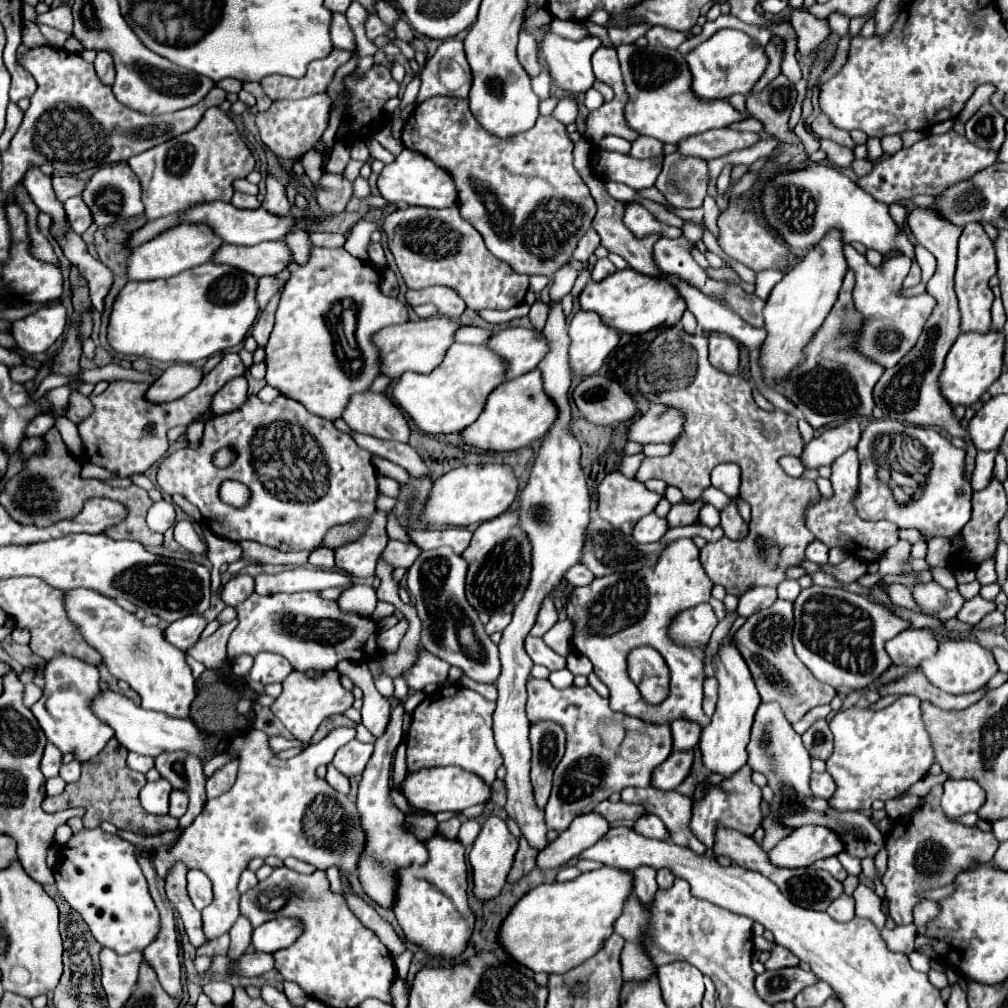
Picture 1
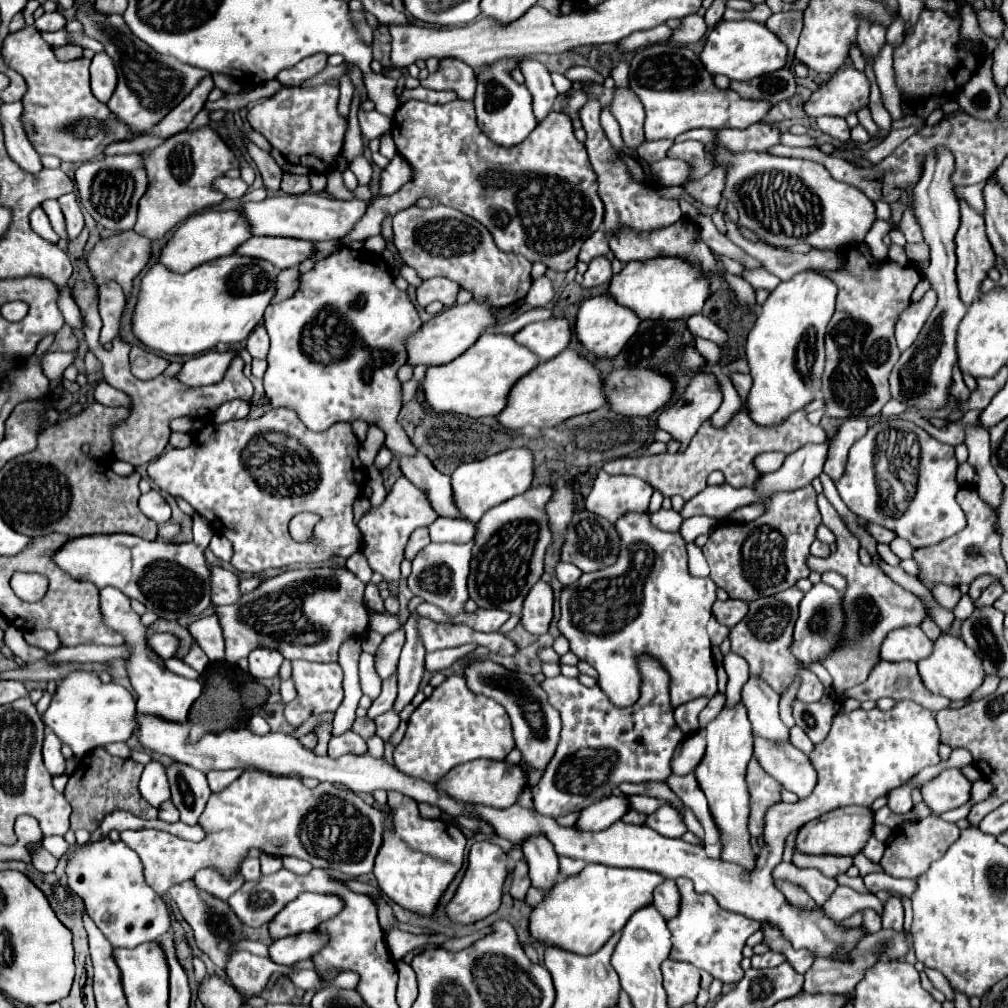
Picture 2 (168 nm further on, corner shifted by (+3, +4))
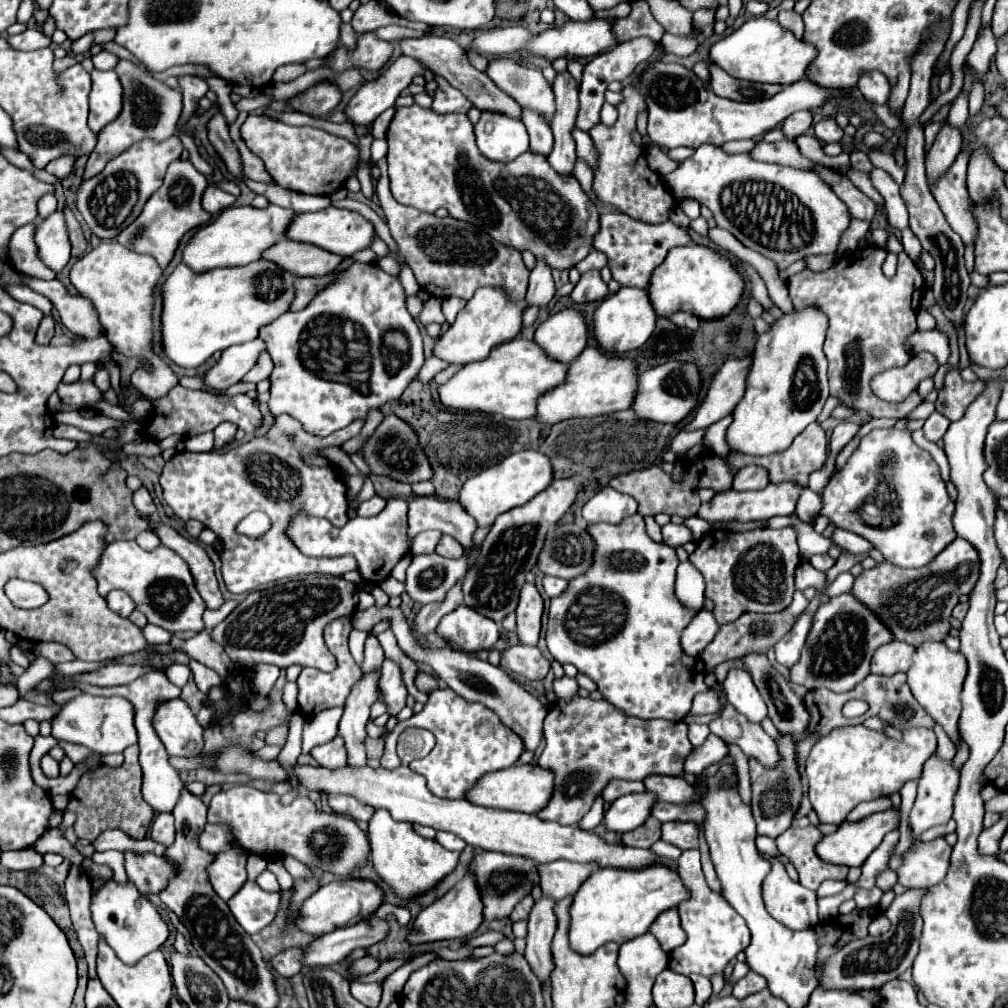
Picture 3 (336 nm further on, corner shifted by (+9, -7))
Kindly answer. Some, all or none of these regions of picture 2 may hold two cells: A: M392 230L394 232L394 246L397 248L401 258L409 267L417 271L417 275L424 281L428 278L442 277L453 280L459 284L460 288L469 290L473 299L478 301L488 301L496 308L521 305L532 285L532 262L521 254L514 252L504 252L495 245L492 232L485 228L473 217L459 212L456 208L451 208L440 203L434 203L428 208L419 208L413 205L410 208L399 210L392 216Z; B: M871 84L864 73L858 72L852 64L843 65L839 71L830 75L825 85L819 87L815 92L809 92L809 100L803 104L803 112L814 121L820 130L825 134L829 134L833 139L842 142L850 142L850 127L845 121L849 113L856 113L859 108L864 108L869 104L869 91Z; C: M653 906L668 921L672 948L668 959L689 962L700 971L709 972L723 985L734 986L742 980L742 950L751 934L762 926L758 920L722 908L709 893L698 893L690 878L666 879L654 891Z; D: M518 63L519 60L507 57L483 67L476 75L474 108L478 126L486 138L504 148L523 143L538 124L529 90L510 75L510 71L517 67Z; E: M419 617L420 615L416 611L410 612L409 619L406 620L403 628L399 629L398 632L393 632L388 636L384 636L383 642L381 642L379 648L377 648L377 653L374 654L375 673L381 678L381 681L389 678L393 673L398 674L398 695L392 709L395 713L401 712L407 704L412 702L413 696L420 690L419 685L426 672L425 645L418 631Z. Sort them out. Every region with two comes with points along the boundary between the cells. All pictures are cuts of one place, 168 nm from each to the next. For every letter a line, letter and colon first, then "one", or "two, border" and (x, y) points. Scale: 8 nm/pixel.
A: one
B: two, border (844, 118), (839, 115), (820, 115), (813, 120)
C: two, border (675, 879), (674, 882), (680, 895), (679, 910), (677, 915), (667, 920)
D: one
E: two, border (403, 628), (405, 641), (399, 654), (396, 672)

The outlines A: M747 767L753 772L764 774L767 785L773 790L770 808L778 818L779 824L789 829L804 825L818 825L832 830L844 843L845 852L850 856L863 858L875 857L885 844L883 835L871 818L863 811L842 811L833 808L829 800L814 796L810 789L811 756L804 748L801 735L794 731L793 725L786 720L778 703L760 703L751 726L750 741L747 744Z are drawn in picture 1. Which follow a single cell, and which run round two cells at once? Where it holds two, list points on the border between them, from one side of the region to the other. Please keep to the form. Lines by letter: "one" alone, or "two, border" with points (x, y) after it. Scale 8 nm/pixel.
A: one

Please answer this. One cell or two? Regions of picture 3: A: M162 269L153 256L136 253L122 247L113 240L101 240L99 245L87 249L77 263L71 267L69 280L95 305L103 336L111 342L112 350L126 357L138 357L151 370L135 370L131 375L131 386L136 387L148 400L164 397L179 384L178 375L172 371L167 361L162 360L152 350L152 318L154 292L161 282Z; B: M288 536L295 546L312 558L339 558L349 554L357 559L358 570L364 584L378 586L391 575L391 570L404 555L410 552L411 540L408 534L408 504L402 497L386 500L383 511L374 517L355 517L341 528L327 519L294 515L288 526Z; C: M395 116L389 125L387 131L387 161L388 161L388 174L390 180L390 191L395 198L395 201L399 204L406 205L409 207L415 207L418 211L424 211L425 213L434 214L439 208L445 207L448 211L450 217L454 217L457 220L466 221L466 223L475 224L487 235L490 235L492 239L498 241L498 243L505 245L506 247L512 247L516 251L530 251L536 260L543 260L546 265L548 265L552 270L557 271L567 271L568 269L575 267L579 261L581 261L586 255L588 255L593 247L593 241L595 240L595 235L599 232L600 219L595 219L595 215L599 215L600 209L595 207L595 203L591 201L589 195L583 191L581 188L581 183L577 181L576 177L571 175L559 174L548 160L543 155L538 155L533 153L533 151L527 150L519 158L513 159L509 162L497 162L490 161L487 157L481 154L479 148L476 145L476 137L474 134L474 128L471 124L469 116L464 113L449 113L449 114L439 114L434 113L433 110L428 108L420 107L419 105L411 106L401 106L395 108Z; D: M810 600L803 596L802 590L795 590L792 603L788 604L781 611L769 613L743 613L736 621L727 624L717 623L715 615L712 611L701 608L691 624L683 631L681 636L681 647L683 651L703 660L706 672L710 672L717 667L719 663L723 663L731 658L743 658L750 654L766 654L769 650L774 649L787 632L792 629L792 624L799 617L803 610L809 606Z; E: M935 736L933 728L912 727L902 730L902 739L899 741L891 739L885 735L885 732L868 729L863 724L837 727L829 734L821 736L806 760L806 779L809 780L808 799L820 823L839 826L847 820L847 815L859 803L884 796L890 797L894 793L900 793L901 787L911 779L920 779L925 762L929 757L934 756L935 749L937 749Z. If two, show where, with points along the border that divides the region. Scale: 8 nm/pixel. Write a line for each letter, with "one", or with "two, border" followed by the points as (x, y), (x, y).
A: one
B: one
C: one
D: two, border (722, 624), (712, 640), (700, 652), (700, 657)
E: one

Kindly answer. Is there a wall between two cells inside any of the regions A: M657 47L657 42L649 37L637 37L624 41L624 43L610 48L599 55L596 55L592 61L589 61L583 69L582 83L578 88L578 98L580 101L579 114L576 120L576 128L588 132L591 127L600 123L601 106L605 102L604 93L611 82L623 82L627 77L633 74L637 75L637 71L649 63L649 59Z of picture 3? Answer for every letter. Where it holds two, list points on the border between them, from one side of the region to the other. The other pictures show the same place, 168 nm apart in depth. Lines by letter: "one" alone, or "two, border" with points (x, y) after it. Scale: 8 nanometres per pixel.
A: one

